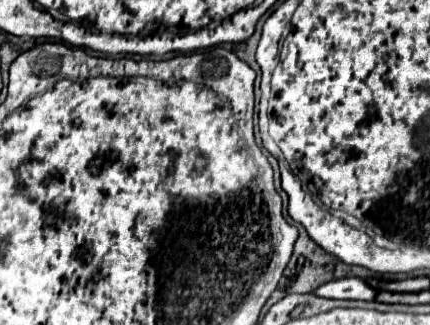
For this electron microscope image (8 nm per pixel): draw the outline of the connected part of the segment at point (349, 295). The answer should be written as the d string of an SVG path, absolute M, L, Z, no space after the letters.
M341 278L327 282L313 290L319 298L337 298L337 300L373 300L375 290L365 284L361 278Z

